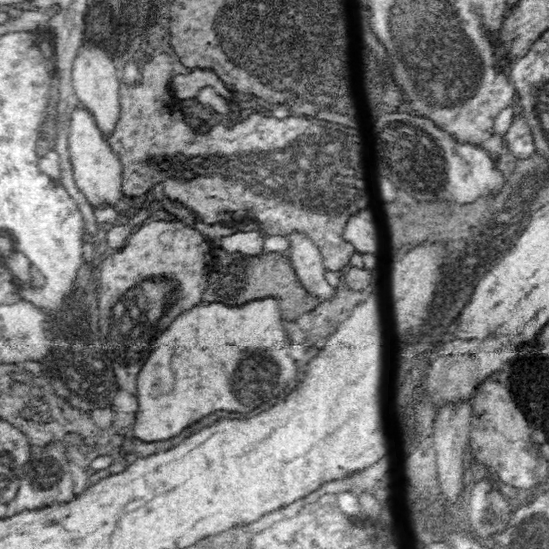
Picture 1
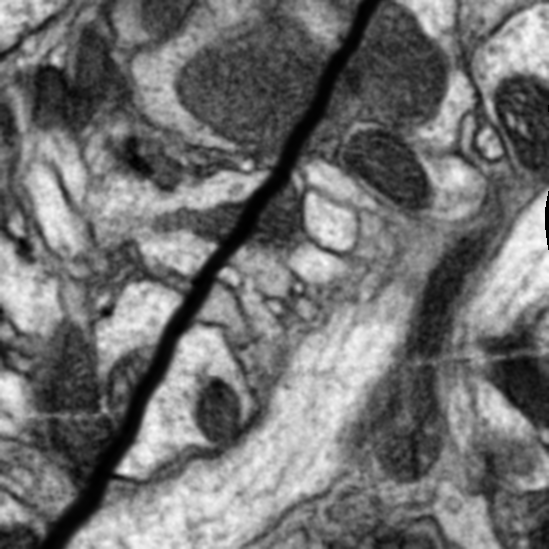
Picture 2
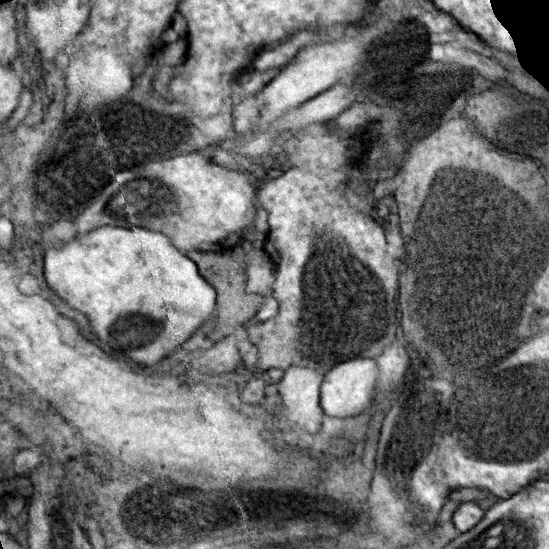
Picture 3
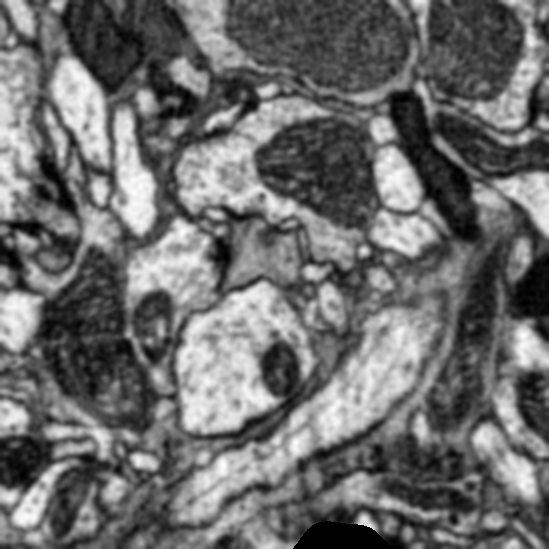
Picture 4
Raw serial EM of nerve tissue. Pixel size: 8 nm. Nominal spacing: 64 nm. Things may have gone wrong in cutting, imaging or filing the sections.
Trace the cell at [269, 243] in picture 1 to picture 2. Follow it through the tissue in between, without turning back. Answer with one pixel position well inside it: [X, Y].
[228, 274]

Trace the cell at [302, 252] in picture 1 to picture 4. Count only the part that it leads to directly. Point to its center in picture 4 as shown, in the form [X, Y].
[333, 311]

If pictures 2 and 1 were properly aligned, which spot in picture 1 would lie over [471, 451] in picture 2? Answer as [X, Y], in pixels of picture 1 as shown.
[457, 443]

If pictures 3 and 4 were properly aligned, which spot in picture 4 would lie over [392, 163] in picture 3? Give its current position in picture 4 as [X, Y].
[198, 70]

